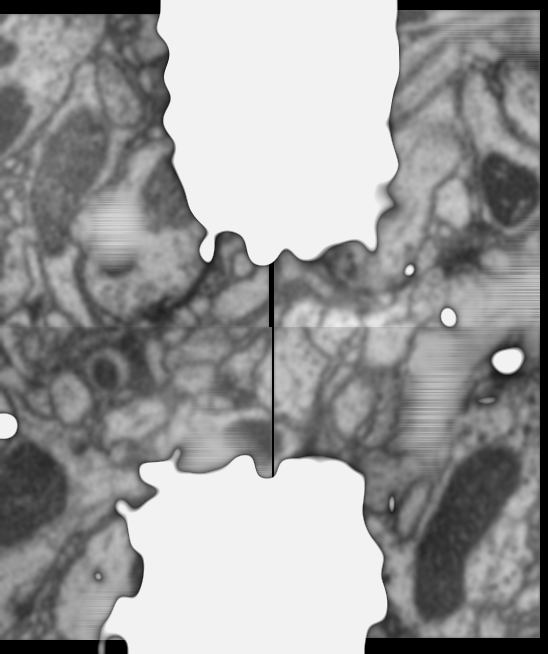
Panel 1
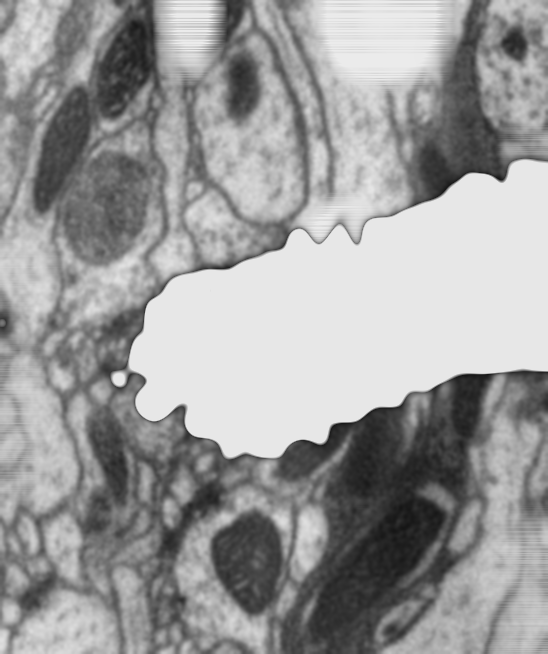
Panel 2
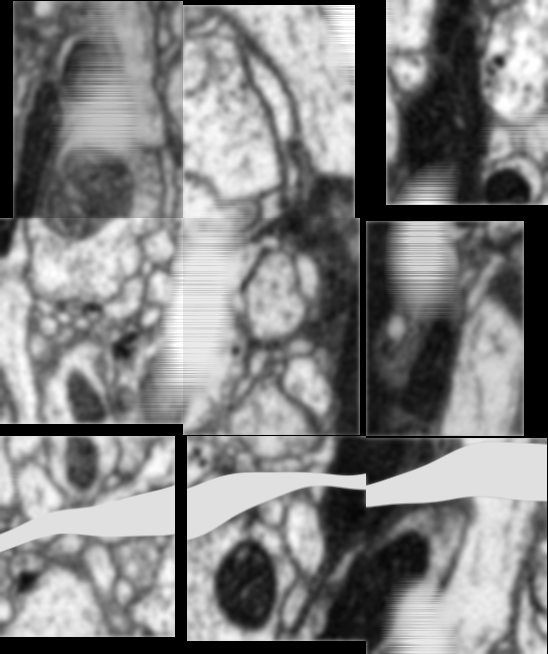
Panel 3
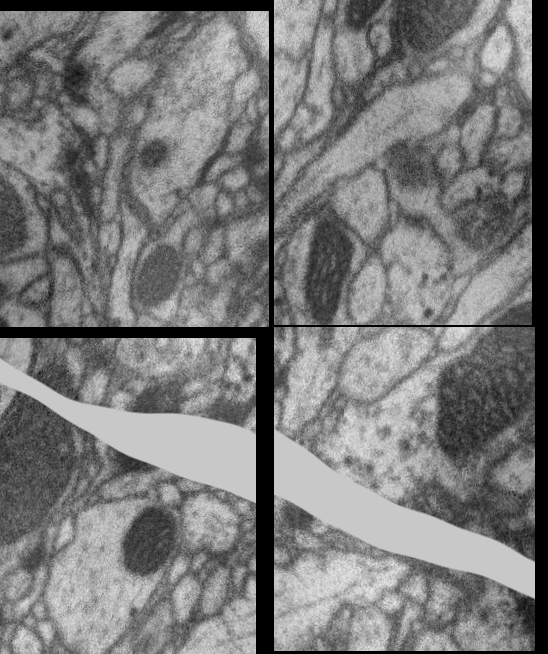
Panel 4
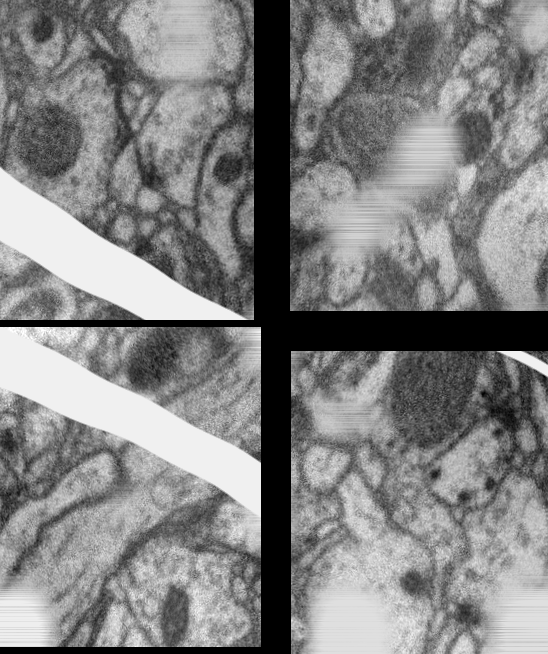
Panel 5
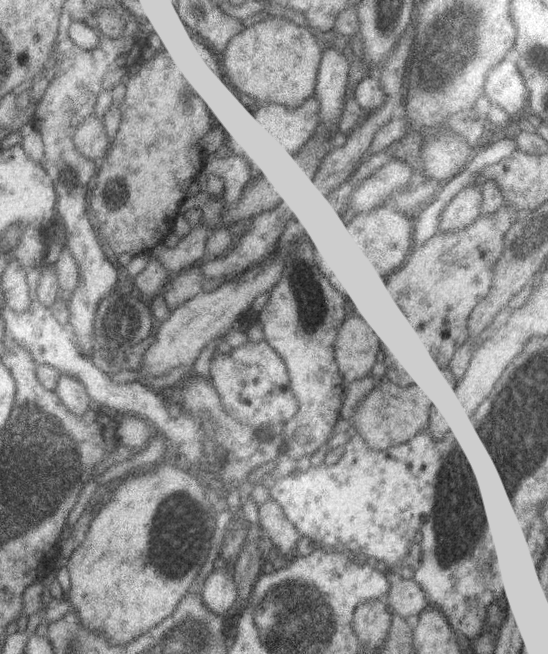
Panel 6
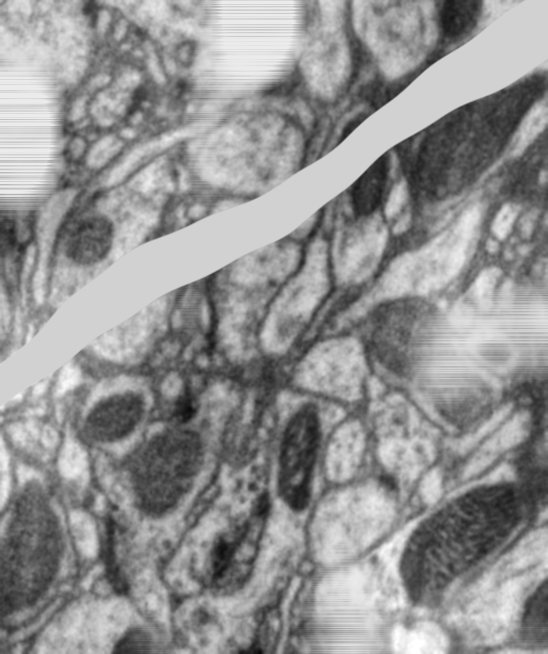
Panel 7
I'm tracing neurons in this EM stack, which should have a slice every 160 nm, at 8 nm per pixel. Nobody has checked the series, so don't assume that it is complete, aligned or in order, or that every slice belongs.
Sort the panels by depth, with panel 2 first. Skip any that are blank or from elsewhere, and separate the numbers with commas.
2, 3, 5, 7, 4, 6, 1

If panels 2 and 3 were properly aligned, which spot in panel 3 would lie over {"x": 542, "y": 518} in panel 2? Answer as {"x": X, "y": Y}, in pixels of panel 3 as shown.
{"x": 530, "y": 559}

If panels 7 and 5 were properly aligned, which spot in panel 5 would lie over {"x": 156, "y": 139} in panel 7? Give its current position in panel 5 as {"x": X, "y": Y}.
{"x": 96, "y": 30}

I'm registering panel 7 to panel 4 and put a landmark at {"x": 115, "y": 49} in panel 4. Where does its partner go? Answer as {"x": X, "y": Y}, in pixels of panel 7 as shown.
{"x": 92, "y": 133}

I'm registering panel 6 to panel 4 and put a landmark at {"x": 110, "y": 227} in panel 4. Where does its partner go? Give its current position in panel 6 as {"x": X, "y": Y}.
{"x": 61, "y": 281}

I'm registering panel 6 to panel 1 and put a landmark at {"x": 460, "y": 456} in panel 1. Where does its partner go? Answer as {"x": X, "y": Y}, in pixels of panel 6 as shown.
{"x": 508, "y": 377}

